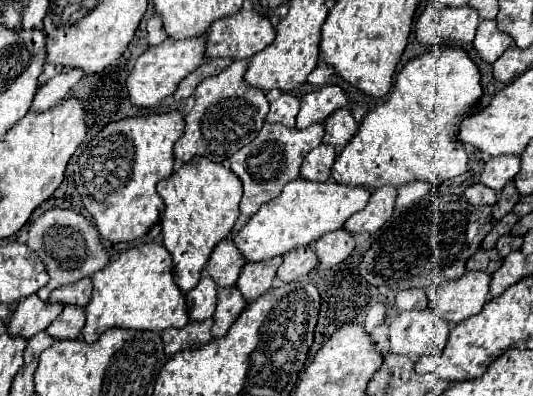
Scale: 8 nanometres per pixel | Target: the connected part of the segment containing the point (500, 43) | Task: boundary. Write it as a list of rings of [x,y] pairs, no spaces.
[[[483,20],[477,28],[477,34],[475,34],[475,40],[473,40],[473,46],[477,50],[477,54],[487,62],[487,64],[493,64],[509,46],[511,46],[511,38],[505,36],[493,20]]]

